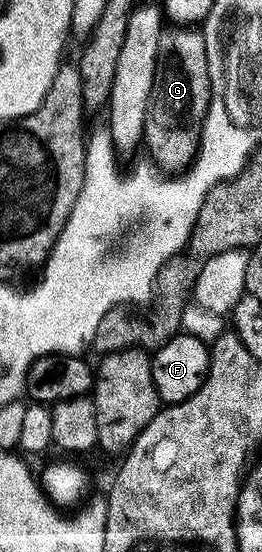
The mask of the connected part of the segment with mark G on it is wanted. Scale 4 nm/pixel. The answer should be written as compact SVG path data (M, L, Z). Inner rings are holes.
M165 26L159 34L161 55L155 70L151 102L145 119L144 147L162 169L184 170L193 163L201 142L201 125L212 97L204 34L197 26Z

